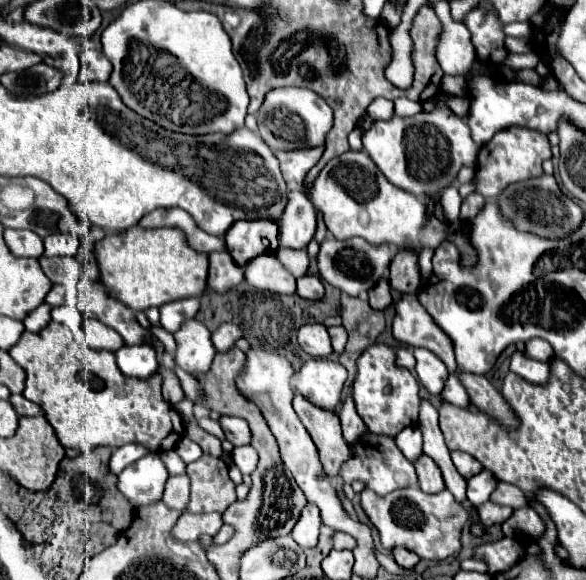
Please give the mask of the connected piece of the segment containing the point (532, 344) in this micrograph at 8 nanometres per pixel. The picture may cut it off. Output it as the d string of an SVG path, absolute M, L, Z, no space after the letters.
M531 339L525 345L525 353L539 361L551 361L553 359L553 347L545 339Z

